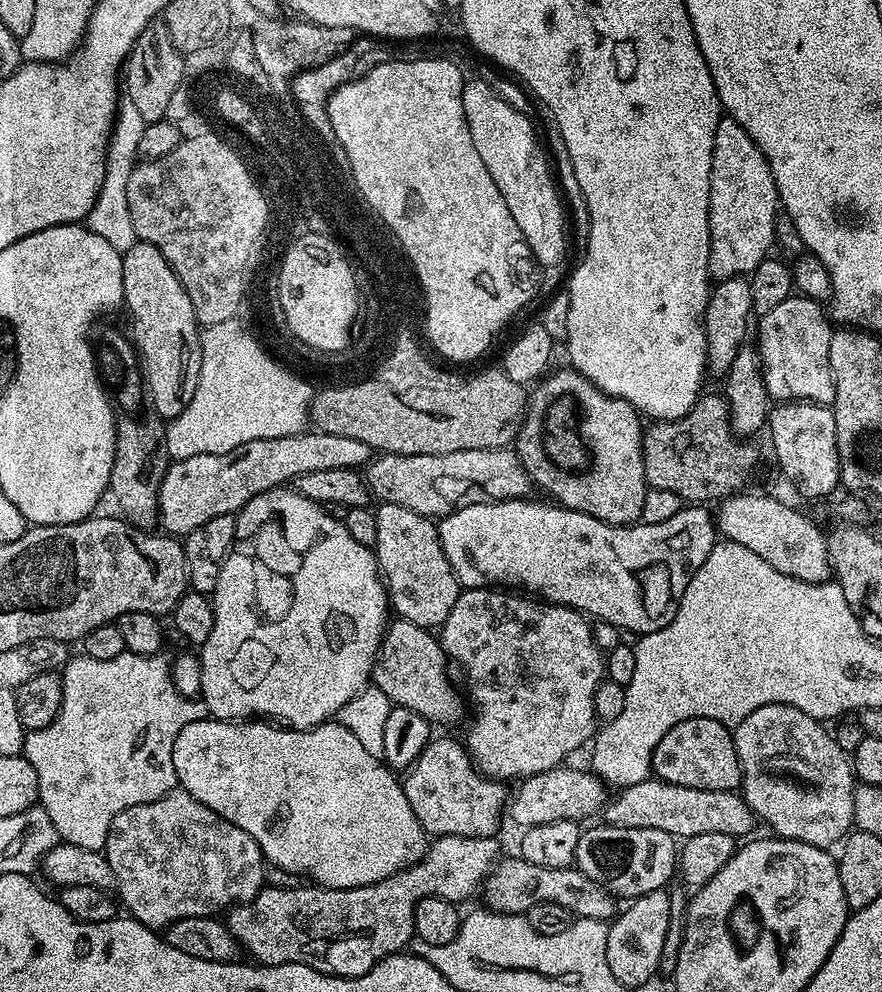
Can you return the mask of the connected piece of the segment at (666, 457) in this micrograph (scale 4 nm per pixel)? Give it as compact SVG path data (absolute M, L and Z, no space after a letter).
M701 395L695 406L682 418L677 420L658 420L651 425L644 434L644 465L649 488L676 488L685 484L692 488L693 501L719 502L727 497L737 495L748 484L748 479L756 472L756 463L760 456L752 442L745 442L737 437L732 430L728 402L723 395Z

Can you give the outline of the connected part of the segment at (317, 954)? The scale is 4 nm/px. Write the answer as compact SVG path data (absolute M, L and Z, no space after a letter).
M441 836L433 839L424 857L417 864L403 868L401 872L382 878L377 884L357 888L322 888L301 886L299 888L274 888L265 886L253 900L237 904L227 913L226 923L245 953L253 961L266 964L305 964L326 976L361 976L387 956L409 947L416 931L414 910L424 898L437 896L459 905L483 889L484 881L492 875L492 869L501 859L499 839L490 836Z

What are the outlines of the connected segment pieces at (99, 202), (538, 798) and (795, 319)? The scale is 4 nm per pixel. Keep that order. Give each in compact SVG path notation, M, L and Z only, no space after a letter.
M124 102L119 105L116 123L112 129L112 138L108 146L108 156L104 159L104 177L98 190L98 198L86 218L86 226L98 238L110 242L114 250L123 254L136 244L134 218L130 218L130 202L126 199L126 182L130 182L130 174L134 161L138 156L138 142L142 142L142 130L145 123L142 114L138 114L133 104Z
M561 766L551 768L542 774L523 777L515 785L516 793L511 793L506 804L506 816L521 829L546 826L546 822L588 822L592 815L599 813L610 799L609 789L603 780L591 770L579 772L576 768Z
M793 294L770 314L759 317L760 333L754 344L760 354L766 390L773 401L831 405L834 378L830 370L830 338L834 328L825 309L823 312L820 308L821 301Z

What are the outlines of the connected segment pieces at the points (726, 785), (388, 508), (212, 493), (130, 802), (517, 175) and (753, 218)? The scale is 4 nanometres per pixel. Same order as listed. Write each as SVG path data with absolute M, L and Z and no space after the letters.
M686 718L686 722L678 722L678 726L658 742L652 755L652 770L658 780L694 786L694 790L723 792L737 791L742 775L729 725L714 718Z
M381 503L379 507L375 509L378 536L374 551L376 562L380 565L380 575L388 589L391 611L401 620L409 620L429 630L439 629L462 591L450 562L446 562L439 527L429 517L414 514L414 510L406 510L402 506Z
M305 430L293 436L282 438L266 438L246 442L226 454L198 454L194 458L186 458L169 463L160 487L160 515L158 524L165 533L176 538L183 538L189 532L198 530L198 526L206 526L210 518L218 518L239 513L241 508L263 492L278 488L295 481L302 474L310 474L314 470L338 470L339 468L363 469L370 459L370 449L366 442L358 442L358 438L342 438L338 434L326 434L319 430Z
M125 650L125 652L122 655L119 655L117 656L117 658L112 658L112 659L94 659L83 654L78 654L77 656L78 657L76 657L76 655L74 657L71 657L62 669L60 677L63 682L63 698L62 698L62 706L59 708L59 714L55 716L55 720L51 724L51 726L43 728L40 731L28 732L25 735L24 751L22 754L27 759L27 761L30 762L31 766L34 767L34 772L38 777L38 788L39 788L38 800L40 806L44 808L48 816L50 816L50 820L54 822L57 837L63 843L68 843L70 845L78 846L78 848L86 848L86 850L99 852L103 851L104 849L105 838L108 837L109 834L110 822L112 822L114 818L116 818L118 814L122 812L122 810L126 810L130 806L141 805L142 802L157 801L158 798L164 797L166 793L173 791L177 787L176 775L174 774L174 762L173 762L174 741L176 738L178 738L178 733L180 730L182 730L183 726L200 723L201 721L207 719L209 715L208 715L208 707L206 707L206 705L202 700L198 698L193 698L193 700L188 700L192 698L189 698L187 695L184 695L180 691L179 687L175 682L173 673L171 672L169 659L168 658L165 659L163 657L164 655L162 654L157 654L155 656L134 655L134 653Z
M469 79L465 83L462 106L478 155L486 162L486 170L492 172L494 186L506 198L506 206L510 206L510 214L514 214L514 222L518 222L537 264L544 270L558 267L564 260L564 208L531 122L484 80Z
M721 115L718 130L714 134L714 150L712 151L712 169L710 170L710 206L708 221L710 222L710 262L708 271L713 281L719 282L735 276L750 274L761 262L769 259L770 253L778 240L778 205L780 195L774 182L774 174L754 138L738 126L732 117Z

